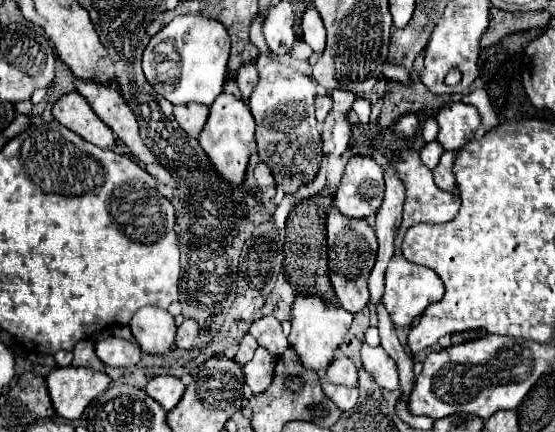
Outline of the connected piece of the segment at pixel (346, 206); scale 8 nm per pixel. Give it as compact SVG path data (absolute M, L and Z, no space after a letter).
M353 156L335 194L335 208L349 218L367 218L383 204L383 170L369 156Z

